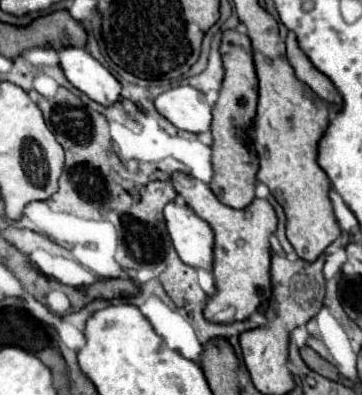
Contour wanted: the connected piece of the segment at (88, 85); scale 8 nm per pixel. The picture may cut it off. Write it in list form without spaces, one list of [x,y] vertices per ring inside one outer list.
[[[62,48],[58,50],[62,70],[72,86],[84,92],[90,100],[112,106],[122,102],[122,84],[84,48]]]

